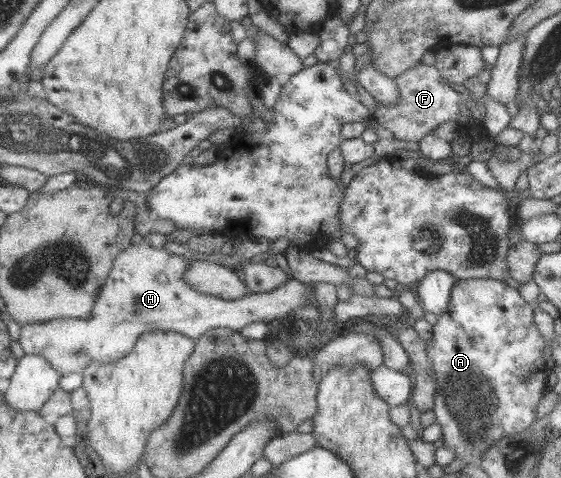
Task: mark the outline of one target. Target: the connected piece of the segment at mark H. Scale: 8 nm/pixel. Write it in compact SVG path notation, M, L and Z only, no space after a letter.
M143 242L133 245L116 258L112 274L101 289L90 318L61 318L29 324L21 328L19 343L25 354L43 356L61 376L69 376L75 372L84 374L92 362L111 364L127 356L146 332L172 330L196 341L213 328L237 331L253 322L269 324L306 302L318 306L306 283L291 278L271 292L250 295L237 302L221 302L221 299L201 294L190 284L185 284L182 272L189 261L163 247L157 249Z

